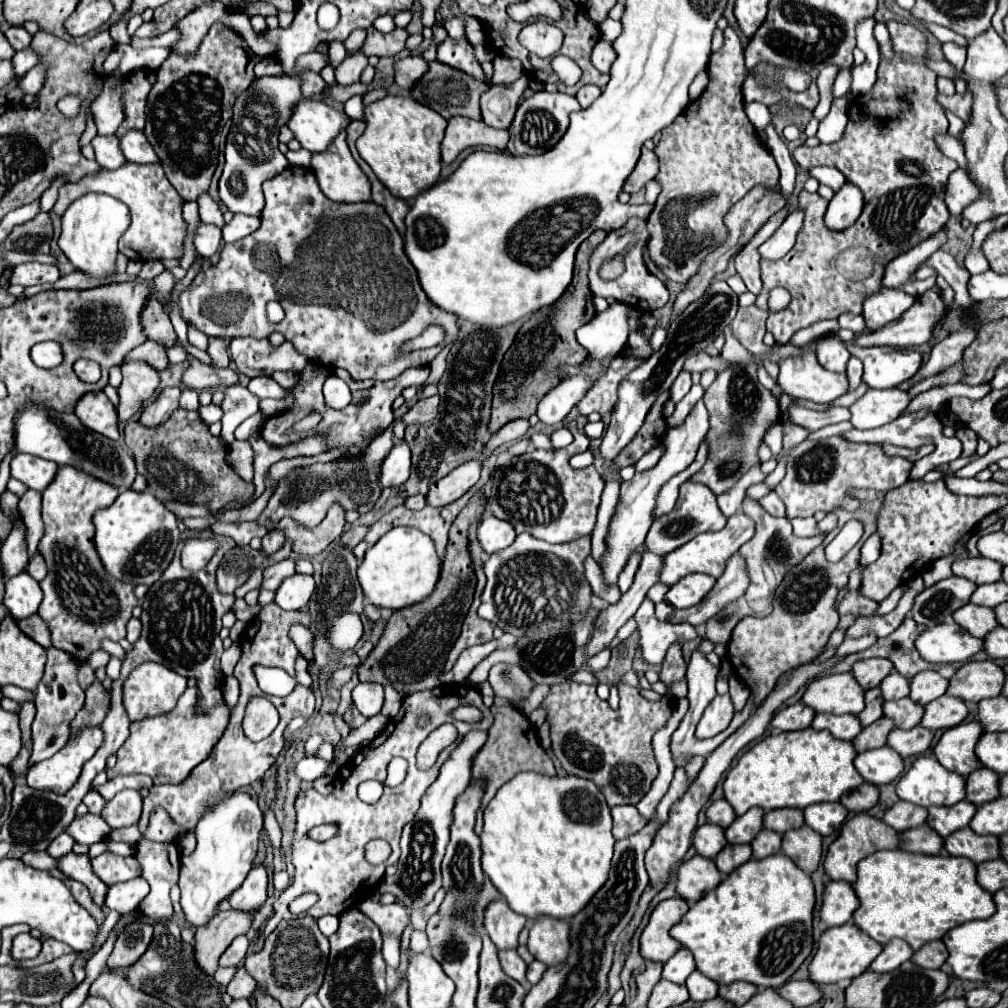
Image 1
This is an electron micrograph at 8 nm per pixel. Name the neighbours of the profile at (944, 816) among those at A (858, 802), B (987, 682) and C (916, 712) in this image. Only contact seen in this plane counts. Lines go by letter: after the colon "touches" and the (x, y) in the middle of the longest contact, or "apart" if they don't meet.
A: apart
B: apart
C: apart

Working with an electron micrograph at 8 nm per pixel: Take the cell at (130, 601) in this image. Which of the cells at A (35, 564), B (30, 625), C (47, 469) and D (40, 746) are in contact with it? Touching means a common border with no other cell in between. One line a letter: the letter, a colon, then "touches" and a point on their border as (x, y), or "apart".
A: touches (46, 564)
B: touches (48, 626)
C: touches (51, 481)
D: touches (72, 657)

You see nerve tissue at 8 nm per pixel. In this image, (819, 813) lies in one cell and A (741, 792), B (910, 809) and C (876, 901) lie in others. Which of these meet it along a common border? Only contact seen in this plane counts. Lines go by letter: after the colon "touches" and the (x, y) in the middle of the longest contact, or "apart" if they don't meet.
A: touches (820, 802)
B: apart
C: apart

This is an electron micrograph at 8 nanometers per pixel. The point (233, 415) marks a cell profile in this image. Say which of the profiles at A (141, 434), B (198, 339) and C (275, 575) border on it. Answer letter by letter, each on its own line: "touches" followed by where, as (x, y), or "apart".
A: touches (223, 441)
B: apart
C: apart

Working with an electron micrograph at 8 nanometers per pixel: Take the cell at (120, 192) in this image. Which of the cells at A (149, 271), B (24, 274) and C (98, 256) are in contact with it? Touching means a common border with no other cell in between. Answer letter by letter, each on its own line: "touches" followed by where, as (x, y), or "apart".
A: touches (151, 259)
B: apart
C: touches (112, 197)

